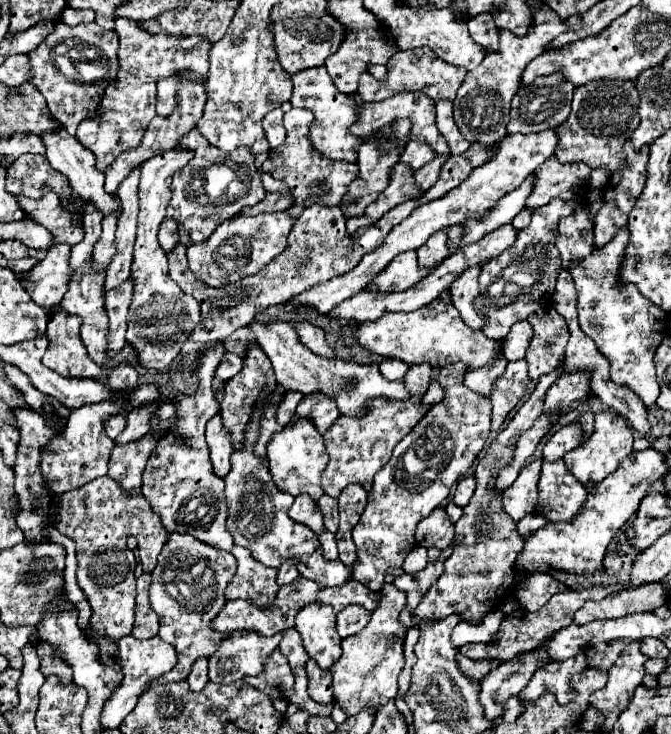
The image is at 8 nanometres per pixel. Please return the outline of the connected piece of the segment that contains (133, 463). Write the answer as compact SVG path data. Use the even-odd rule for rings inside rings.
M147 433L139 441L131 441L127 445L115 445L109 457L109 477L119 483L127 493L141 495L141 479L143 469L147 467L147 457L157 445L157 437Z

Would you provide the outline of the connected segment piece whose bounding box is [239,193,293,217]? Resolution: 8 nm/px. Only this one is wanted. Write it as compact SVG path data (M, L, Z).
M267 193L267 197L253 207L243 209L243 213L239 213L239 217L253 217L253 215L261 215L261 213L277 213L277 211L285 211L287 207L293 205L293 197L281 195L281 193Z

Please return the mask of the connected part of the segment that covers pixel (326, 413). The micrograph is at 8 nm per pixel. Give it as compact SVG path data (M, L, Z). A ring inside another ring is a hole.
M311 393L311 395L303 395L303 401L299 401L295 419L309 417L309 419L313 419L319 433L325 433L339 415L341 413L335 405L335 397L323 395L323 393Z

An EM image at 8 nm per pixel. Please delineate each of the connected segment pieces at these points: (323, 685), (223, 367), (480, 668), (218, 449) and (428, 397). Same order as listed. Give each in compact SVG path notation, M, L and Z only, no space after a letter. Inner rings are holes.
M313 659L307 661L307 677L309 677L309 695L317 703L333 703L331 693L331 673L323 671L315 665Z
M225 353L223 359L221 359L221 363L219 363L219 367L217 367L217 371L215 371L215 379L221 381L221 383L225 383L233 375L237 375L241 371L241 367L243 367L243 359L239 355Z
M459 653L457 663L459 663L461 673L465 673L467 677L471 677L473 681L481 681L491 669L497 669L499 665L503 665L503 663L507 663L507 661L495 661L495 659L487 659L487 661L471 661L469 657L463 657L463 655Z
M219 415L211 417L213 421L207 423L205 429L205 437L207 437L207 445L209 445L209 453L211 453L211 463L213 463L213 473L219 477L225 477L231 469L229 463L229 455L233 451L231 445L231 433L225 433L223 429L223 419Z
M431 381L427 393L423 395L423 405L435 405L435 403L439 403L443 397L445 397L443 387L441 387L437 381Z

